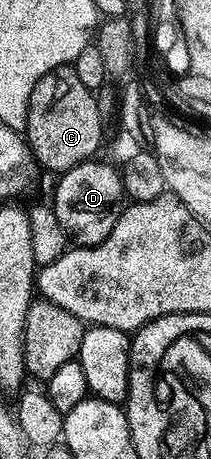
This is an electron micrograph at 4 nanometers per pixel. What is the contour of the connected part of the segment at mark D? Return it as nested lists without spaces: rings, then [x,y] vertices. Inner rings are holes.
[[[92,158],[73,166],[58,177],[53,207],[61,226],[76,245],[100,244],[125,207],[123,178],[118,167],[102,164],[99,158]]]

